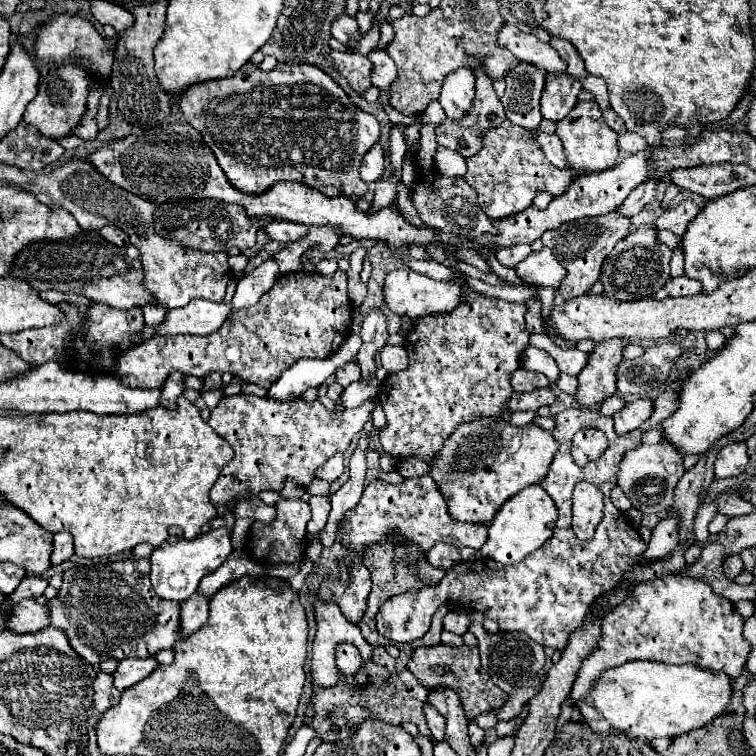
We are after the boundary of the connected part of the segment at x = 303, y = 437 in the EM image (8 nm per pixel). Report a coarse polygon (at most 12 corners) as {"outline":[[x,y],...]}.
{"outline":[[223,397],[209,425],[233,447],[209,491],[301,487],[367,423],[373,399]]}

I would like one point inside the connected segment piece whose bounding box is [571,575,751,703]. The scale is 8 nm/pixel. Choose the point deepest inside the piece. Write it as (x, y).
(675, 620)

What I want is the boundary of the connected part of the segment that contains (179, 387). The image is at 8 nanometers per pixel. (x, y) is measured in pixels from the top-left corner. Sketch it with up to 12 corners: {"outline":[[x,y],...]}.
{"outline":[[173,371],[161,387],[161,407],[173,409],[183,393],[183,373]]}

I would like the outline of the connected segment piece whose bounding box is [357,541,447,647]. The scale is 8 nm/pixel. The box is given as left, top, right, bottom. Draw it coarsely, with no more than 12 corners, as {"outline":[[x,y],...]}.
{"outline":[[373,543],[363,551],[373,589],[357,627],[383,645],[375,615],[393,595],[435,587],[447,571],[415,543]]}

